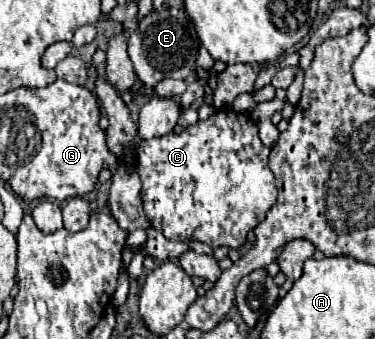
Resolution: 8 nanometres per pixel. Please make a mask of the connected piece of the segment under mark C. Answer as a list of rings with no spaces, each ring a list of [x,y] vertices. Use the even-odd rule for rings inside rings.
[[[219,110],[207,120],[185,128],[181,134],[167,134],[151,140],[139,140],[137,146],[139,176],[143,182],[141,198],[143,208],[151,224],[163,232],[169,240],[199,240],[211,248],[229,246],[239,248],[247,240],[247,232],[253,230],[277,200],[275,176],[267,166],[269,148],[259,140],[257,124],[247,114],[233,110]]]

